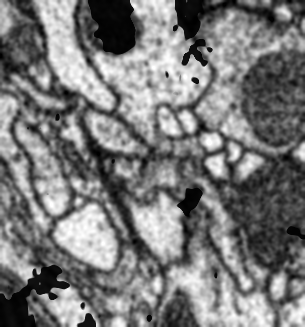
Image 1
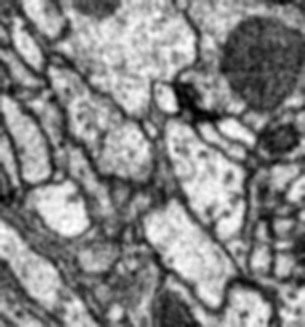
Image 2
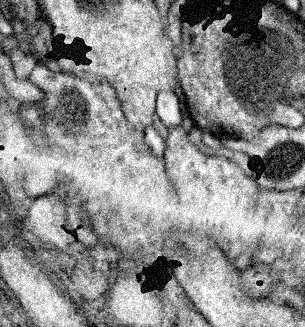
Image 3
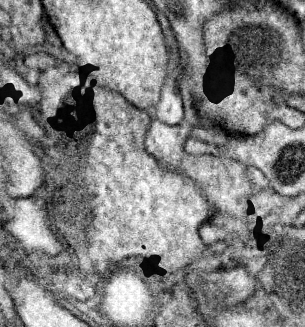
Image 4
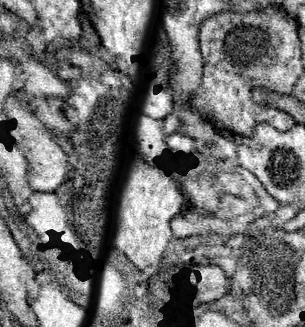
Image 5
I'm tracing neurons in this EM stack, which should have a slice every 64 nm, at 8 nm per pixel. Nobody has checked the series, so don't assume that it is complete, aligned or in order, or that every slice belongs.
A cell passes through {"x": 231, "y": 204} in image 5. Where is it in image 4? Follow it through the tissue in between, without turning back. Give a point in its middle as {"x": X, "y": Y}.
{"x": 264, "y": 202}

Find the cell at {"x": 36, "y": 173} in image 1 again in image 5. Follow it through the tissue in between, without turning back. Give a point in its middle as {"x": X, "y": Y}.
{"x": 46, "y": 163}

